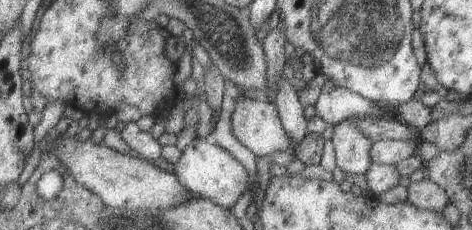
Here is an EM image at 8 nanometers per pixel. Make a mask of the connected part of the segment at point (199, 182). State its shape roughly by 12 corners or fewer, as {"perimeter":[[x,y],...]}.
{"perimeter":[[194,138],[174,172],[184,188],[230,210],[250,188],[226,149]]}

